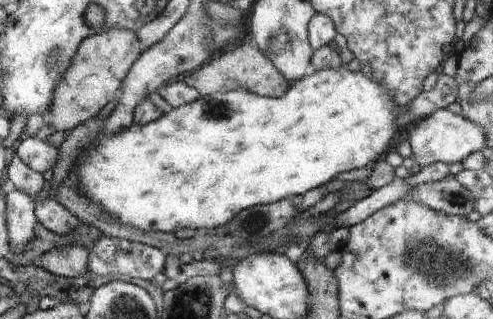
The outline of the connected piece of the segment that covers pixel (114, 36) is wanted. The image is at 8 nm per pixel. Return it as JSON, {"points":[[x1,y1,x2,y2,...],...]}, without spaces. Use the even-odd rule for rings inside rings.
{"points":[[111,29,87,37,53,92,53,102,46,116,55,132,71,131,85,120,96,118,105,104,115,100,115,92,119,90,133,64,142,56,142,51,138,33,127,29]]}

